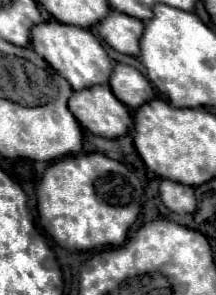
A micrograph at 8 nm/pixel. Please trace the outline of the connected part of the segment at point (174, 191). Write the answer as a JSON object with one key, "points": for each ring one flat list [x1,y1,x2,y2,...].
{"points":[[161,181,159,193,161,193,163,205,175,213,193,213,197,209,193,187,179,185,173,181]]}

